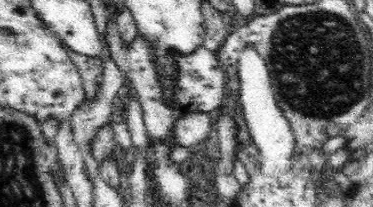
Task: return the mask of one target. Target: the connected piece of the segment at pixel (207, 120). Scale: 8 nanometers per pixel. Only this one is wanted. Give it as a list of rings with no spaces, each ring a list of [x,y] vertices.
[[[198,111],[180,119],[176,130],[176,143],[180,147],[199,146],[212,132],[212,117],[206,111]]]

